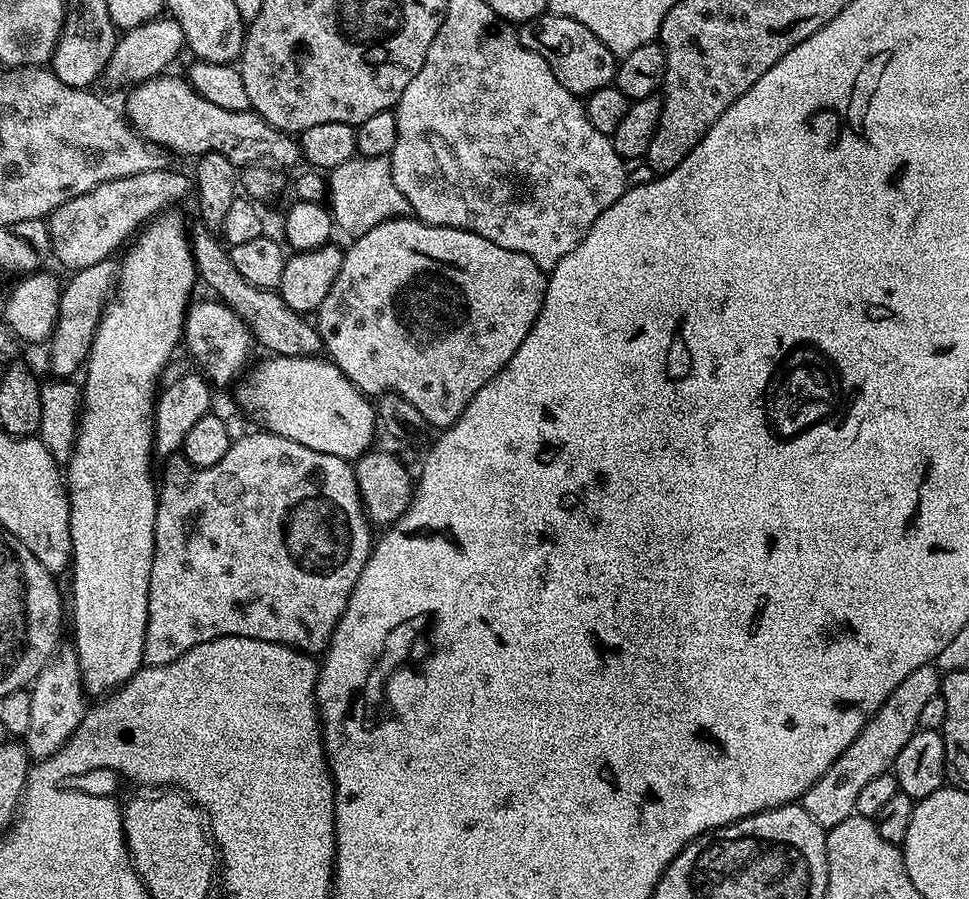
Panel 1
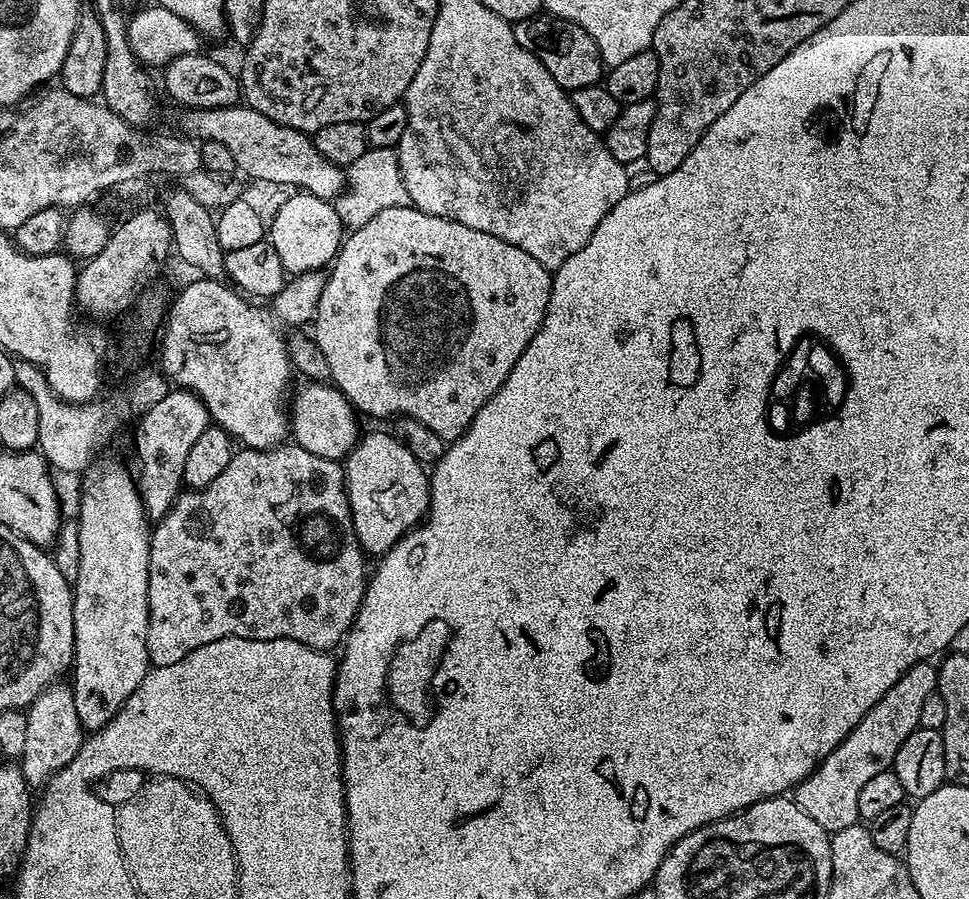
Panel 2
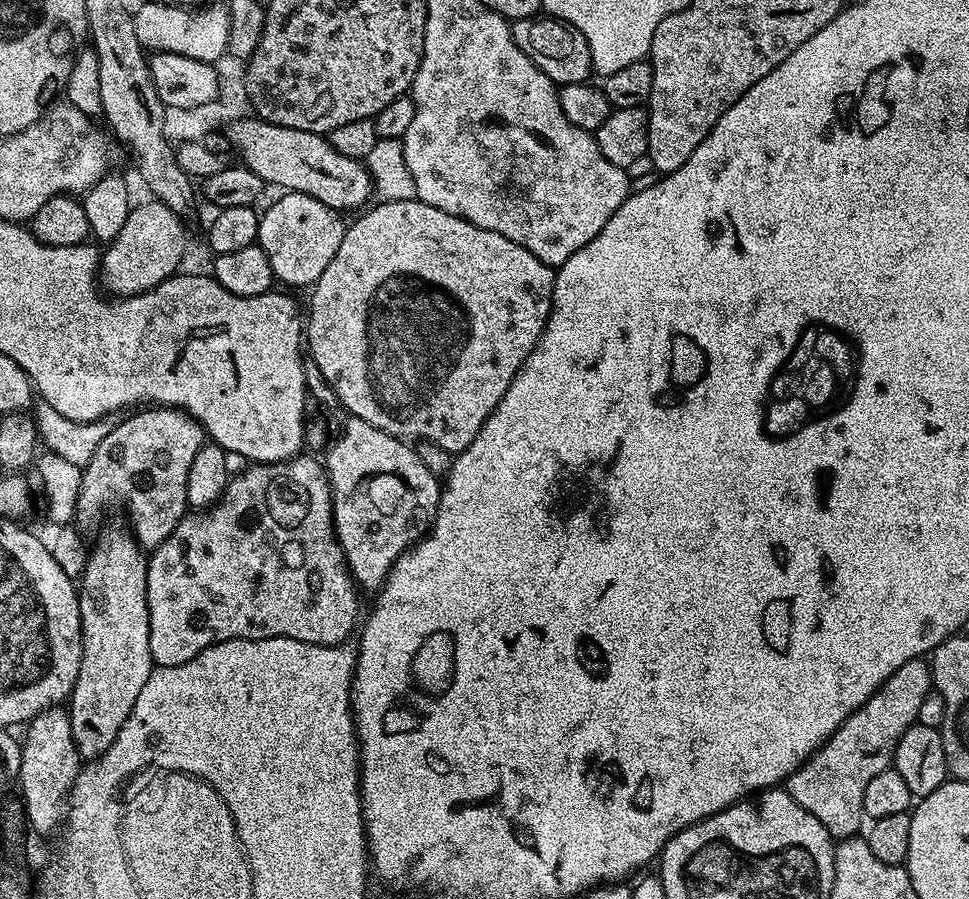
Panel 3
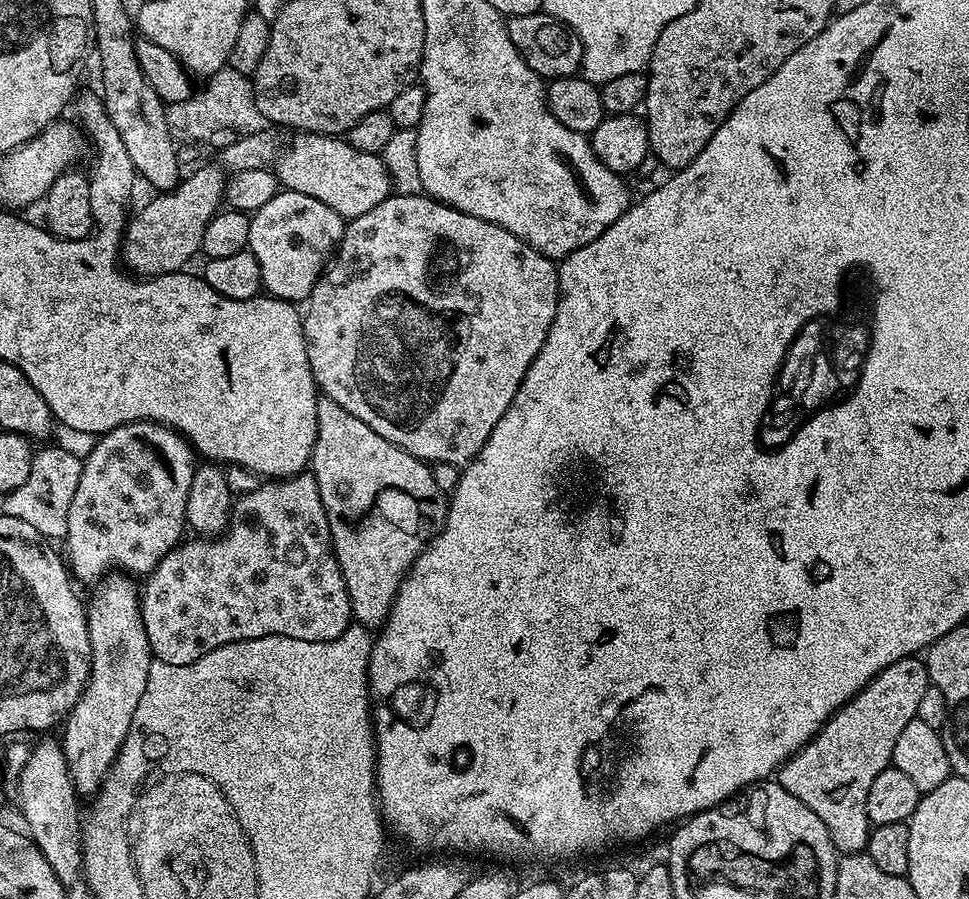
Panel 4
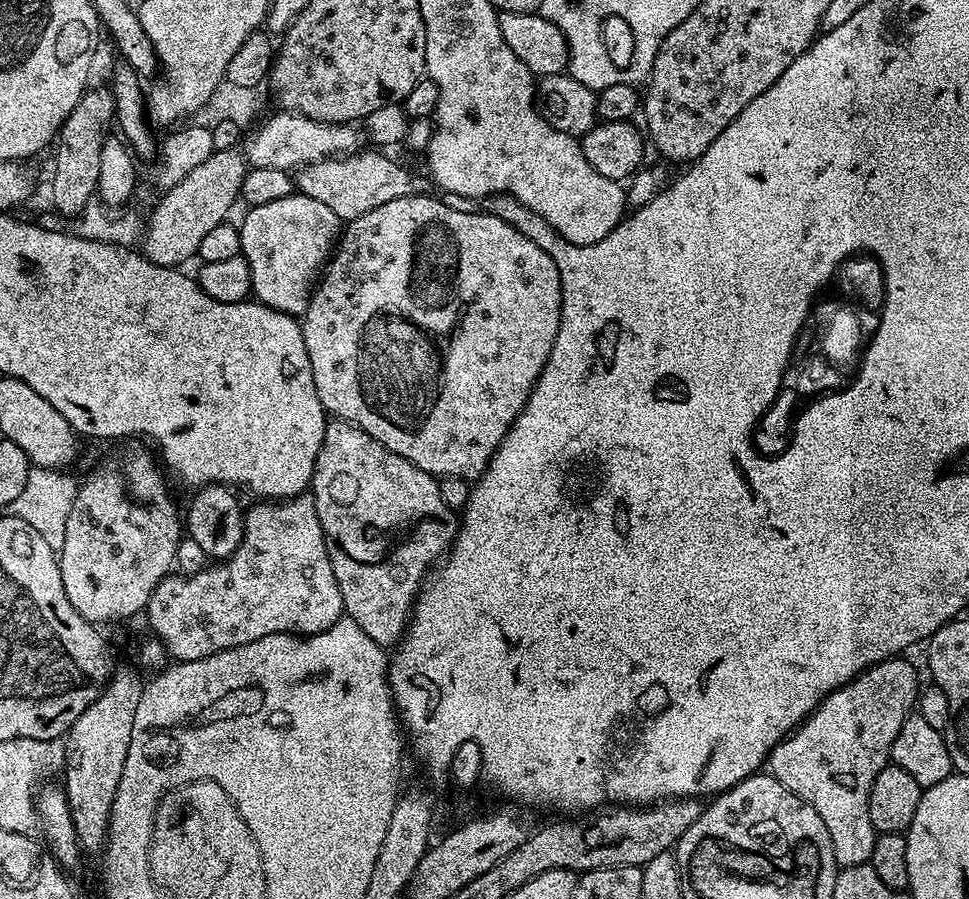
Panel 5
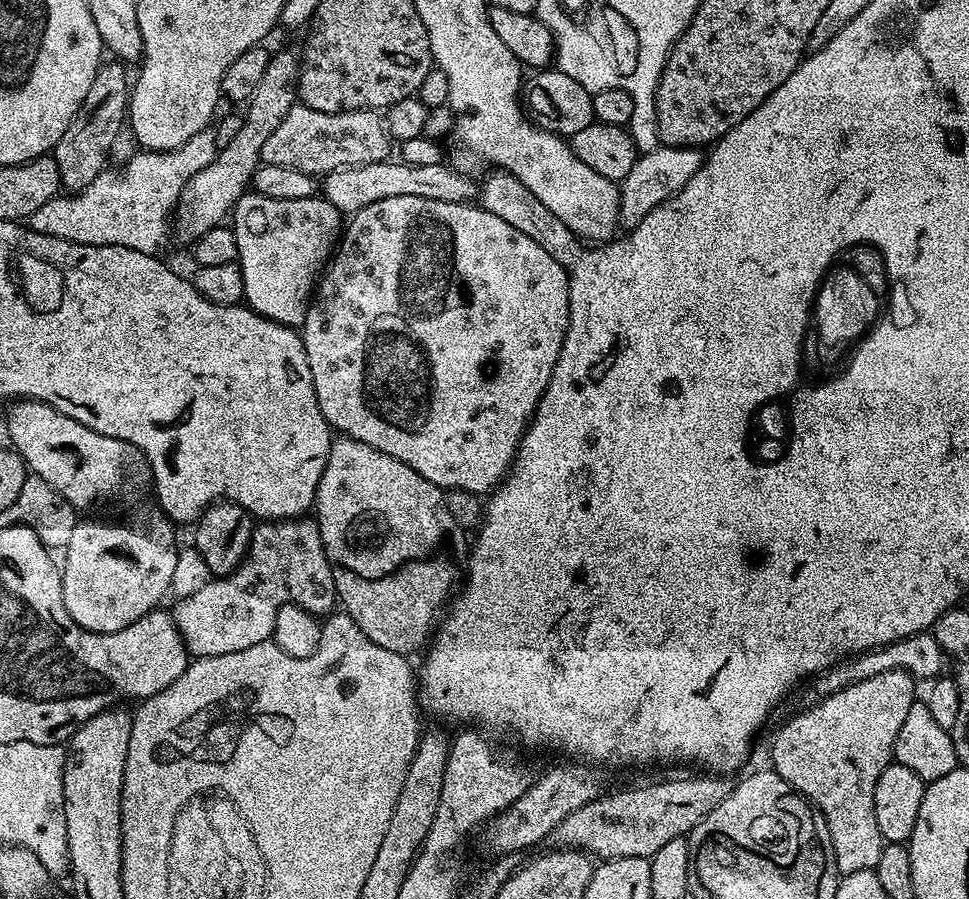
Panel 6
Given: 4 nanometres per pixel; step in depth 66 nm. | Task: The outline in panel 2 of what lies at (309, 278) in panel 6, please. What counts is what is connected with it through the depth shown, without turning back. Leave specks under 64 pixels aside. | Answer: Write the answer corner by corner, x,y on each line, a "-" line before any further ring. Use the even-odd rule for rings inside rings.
297,191
270,216
266,238
278,250
285,273
299,274
325,269
336,259
346,235
344,224
338,218
333,201
311,196
308,192

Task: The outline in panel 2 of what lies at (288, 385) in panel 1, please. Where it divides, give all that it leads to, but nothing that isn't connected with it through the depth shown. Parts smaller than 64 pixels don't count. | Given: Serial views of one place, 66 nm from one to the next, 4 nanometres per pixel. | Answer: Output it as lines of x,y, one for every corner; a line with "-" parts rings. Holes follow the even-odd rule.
308,382
304,386
290,400
291,439
318,458
343,461
362,435
356,409
331,383

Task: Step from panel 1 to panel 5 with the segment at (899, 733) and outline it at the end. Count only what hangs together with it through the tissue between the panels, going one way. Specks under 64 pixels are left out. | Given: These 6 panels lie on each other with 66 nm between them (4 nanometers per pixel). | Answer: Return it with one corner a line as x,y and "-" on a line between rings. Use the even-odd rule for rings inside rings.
908,658
883,660
855,676
838,690
829,692
802,723
776,743
766,761
767,771
773,778
782,782
786,790
807,802
816,811
818,818
826,822
826,830
830,830
830,842
834,846
834,858
840,868
853,868
869,863
874,854
874,842
878,833
870,822
870,786
874,786
874,778
878,778
880,771
888,767
894,738
898,738
902,722
913,715
922,691
915,666
904,659

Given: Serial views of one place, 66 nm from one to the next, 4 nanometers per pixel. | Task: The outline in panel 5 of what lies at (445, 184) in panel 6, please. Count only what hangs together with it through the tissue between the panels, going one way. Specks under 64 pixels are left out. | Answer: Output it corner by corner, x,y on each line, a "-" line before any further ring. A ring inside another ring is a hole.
361,150
351,156
330,156
313,164
305,164
294,176
294,184
299,195
314,198
314,202
322,202
341,222
354,218
362,218
366,210
375,210
377,206
386,206
386,202
394,202
394,198
407,196
423,196
429,191
430,180
427,175
411,176
396,160
391,160
380,150

